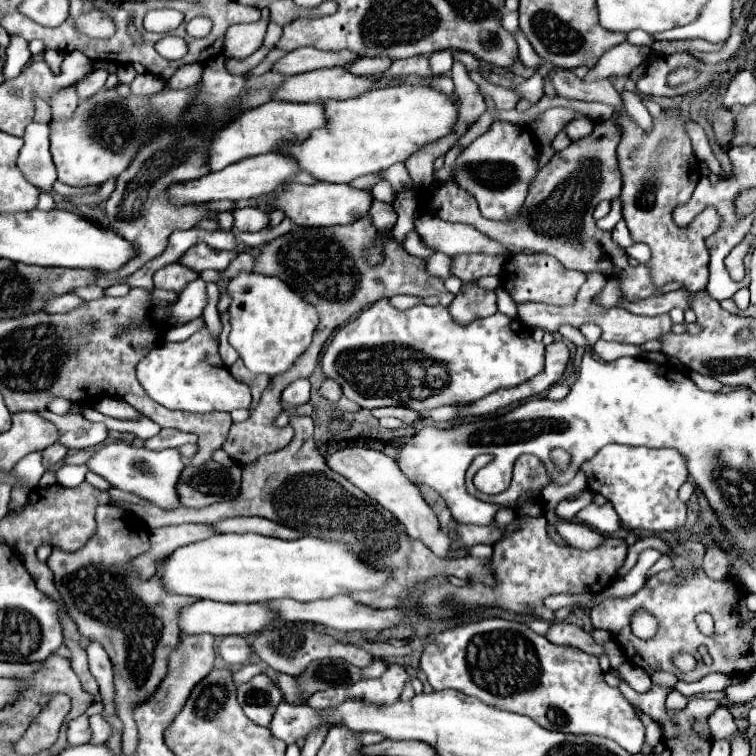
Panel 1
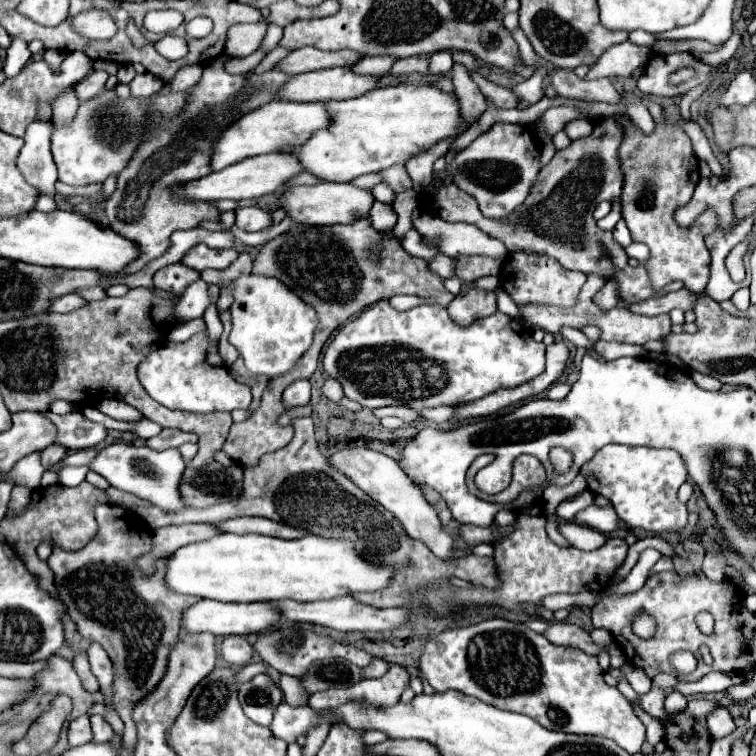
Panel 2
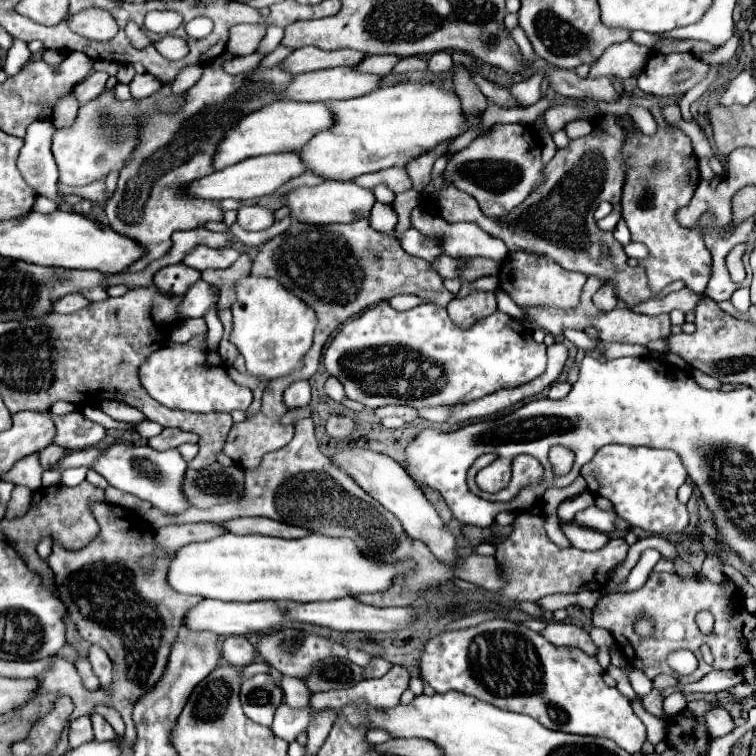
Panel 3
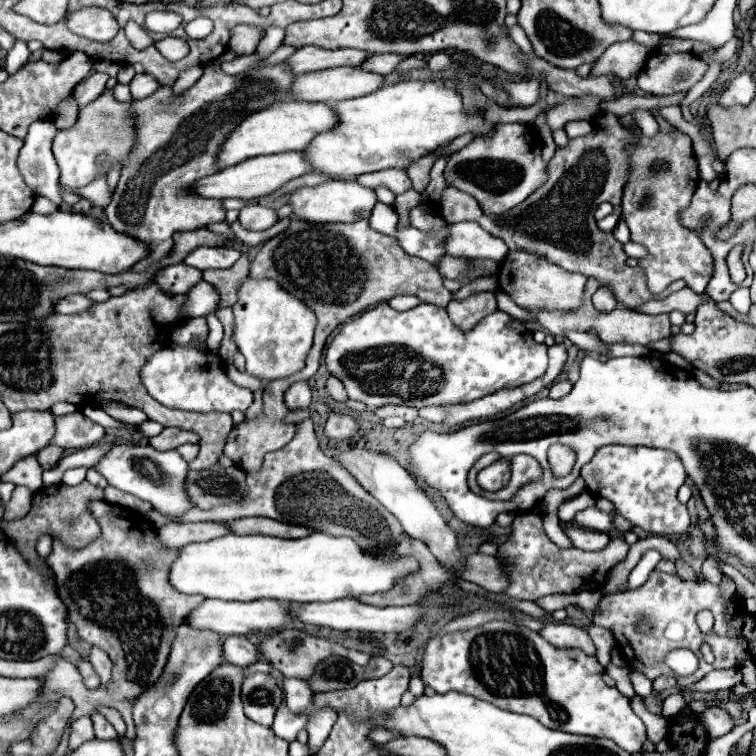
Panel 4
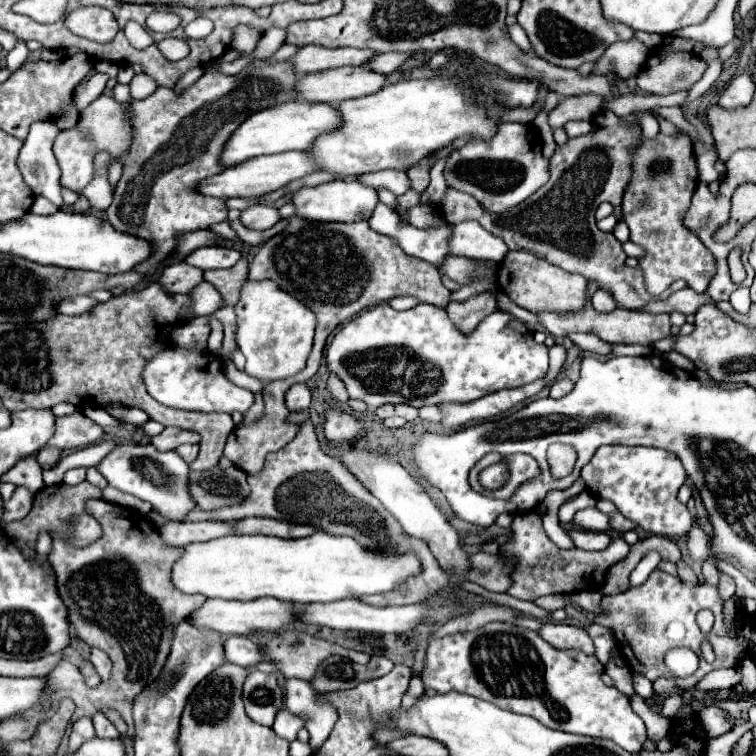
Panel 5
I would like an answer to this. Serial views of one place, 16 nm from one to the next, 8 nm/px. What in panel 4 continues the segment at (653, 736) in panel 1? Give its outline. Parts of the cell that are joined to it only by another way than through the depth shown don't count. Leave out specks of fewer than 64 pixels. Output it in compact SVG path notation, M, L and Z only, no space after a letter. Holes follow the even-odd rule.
M634 696L632 698L632 710L642 718L642 722L646 724L648 728L648 740L658 744L662 738L666 738L668 734L668 728L670 728L670 720L660 716L660 714L652 714L646 706L644 706L644 700L640 696Z

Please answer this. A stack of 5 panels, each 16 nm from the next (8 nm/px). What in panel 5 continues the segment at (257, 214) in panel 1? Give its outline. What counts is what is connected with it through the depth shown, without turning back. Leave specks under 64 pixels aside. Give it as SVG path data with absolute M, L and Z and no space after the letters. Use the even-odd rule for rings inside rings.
M258 204L258 206L252 206L252 208L246 208L240 216L242 224L248 226L248 228L254 228L254 230L266 230L266 228L272 228L276 222L280 222L280 212L272 206L264 206L264 204Z

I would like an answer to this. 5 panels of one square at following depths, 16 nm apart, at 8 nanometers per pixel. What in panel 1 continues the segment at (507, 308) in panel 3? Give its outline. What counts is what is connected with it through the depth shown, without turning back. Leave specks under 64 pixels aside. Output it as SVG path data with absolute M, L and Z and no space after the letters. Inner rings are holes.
M496 288L496 296L498 296L498 310L510 318L518 318L516 302L502 288Z

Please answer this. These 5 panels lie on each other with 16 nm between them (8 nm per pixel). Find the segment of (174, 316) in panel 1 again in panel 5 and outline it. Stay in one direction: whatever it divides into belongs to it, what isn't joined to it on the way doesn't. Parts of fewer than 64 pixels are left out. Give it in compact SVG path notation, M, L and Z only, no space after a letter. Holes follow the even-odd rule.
M202 282L190 296L192 296L192 312L196 312L196 316L214 314L224 306L222 294L208 282Z

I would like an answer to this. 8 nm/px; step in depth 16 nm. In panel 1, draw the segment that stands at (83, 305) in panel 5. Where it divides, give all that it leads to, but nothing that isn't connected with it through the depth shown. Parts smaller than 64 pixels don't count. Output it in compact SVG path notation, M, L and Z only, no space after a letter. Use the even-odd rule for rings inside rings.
M64 294L64 296L54 296L54 298L48 298L48 304L46 304L46 310L44 312L70 312L72 308L78 308L80 304L84 304L84 300L76 294Z

